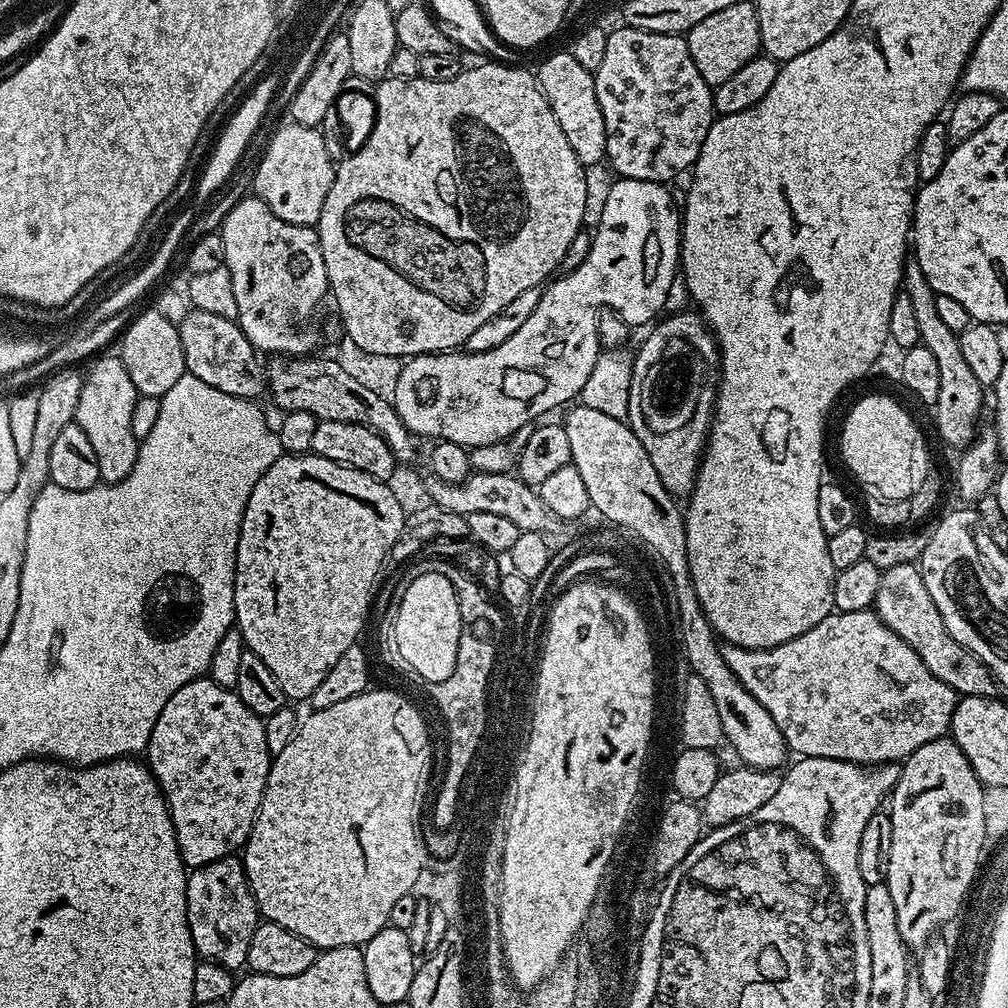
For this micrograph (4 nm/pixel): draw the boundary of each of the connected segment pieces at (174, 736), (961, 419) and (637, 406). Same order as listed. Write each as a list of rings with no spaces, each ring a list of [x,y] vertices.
[[[211,678],[191,680],[160,708],[150,734],[147,756],[147,767],[168,804],[178,850],[185,865],[189,869],[204,868],[223,856],[239,853],[252,833],[252,823],[260,809],[272,765],[273,753],[266,746],[262,717],[254,714],[235,690],[218,686]]]
[[[912,258],[904,265],[904,279],[902,281],[902,292],[914,302],[914,315],[918,321],[918,334],[920,343],[934,354],[938,362],[938,402],[934,406],[936,412],[936,432],[955,450],[963,450],[976,439],[978,427],[976,423],[980,420],[980,411],[984,408],[985,385],[974,378],[970,366],[966,363],[966,357],[962,354],[962,346],[958,333],[950,330],[942,317],[938,315],[938,302],[936,291],[926,282],[926,274],[922,274],[922,266]]]
[[[695,311],[674,312],[665,315],[660,322],[641,342],[640,349],[635,349],[626,423],[646,448],[646,454],[662,480],[662,486],[672,497],[687,498],[696,487],[696,472],[700,469],[700,458],[704,455],[712,426],[721,378],[720,349],[704,317]]]

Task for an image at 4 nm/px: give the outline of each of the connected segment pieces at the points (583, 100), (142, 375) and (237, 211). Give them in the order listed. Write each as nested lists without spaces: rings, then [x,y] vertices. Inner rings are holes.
[[[564,50],[546,57],[535,77],[550,110],[554,110],[554,118],[558,118],[558,126],[562,126],[562,134],[566,134],[574,154],[578,154],[578,162],[591,166],[603,161],[606,157],[606,122],[602,122],[602,106],[598,106],[594,73],[586,70],[570,50]]]
[[[155,310],[144,312],[136,321],[129,323],[119,337],[118,355],[126,366],[126,374],[130,374],[130,382],[134,382],[137,393],[142,396],[164,396],[178,378],[186,375],[183,348],[180,342],[180,329],[167,321]]]
[[[248,194],[225,214],[218,231],[224,247],[224,267],[230,270],[238,302],[236,323],[253,349],[289,358],[311,357],[320,344],[316,315],[330,292],[317,229],[278,218],[259,196]]]

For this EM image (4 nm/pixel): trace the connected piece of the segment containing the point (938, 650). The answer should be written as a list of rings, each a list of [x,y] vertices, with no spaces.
[[[903,564],[902,566],[892,566],[886,570],[880,577],[878,594],[874,611],[884,625],[946,686],[950,686],[960,696],[991,696],[995,697],[998,692],[996,679],[992,677],[990,669],[980,661],[977,656],[970,654],[966,646],[962,646],[946,630],[946,622],[942,622],[942,614],[938,614],[938,606],[934,606],[934,598],[930,598],[930,590],[926,590],[926,582],[922,582],[922,574],[916,564]]]

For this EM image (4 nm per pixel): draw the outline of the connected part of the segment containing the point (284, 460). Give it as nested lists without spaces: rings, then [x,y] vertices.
[[[291,454],[281,455],[280,459],[258,478],[258,486],[250,494],[250,502],[246,502],[246,510],[242,514],[242,526],[238,534],[238,550],[236,551],[236,573],[234,574],[234,610],[236,618],[235,627],[240,629],[244,639],[245,649],[253,652],[274,674],[278,686],[282,686],[282,694],[289,701],[307,701],[318,690],[322,678],[330,674],[330,666],[350,650],[350,646],[357,643],[361,638],[360,631],[368,620],[368,607],[372,604],[372,587],[380,576],[380,567],[384,559],[389,559],[394,542],[399,538],[401,530],[404,529],[405,514],[397,499],[391,494],[385,481],[374,478],[357,468],[348,468],[333,460],[327,460],[315,454],[293,456]]]

